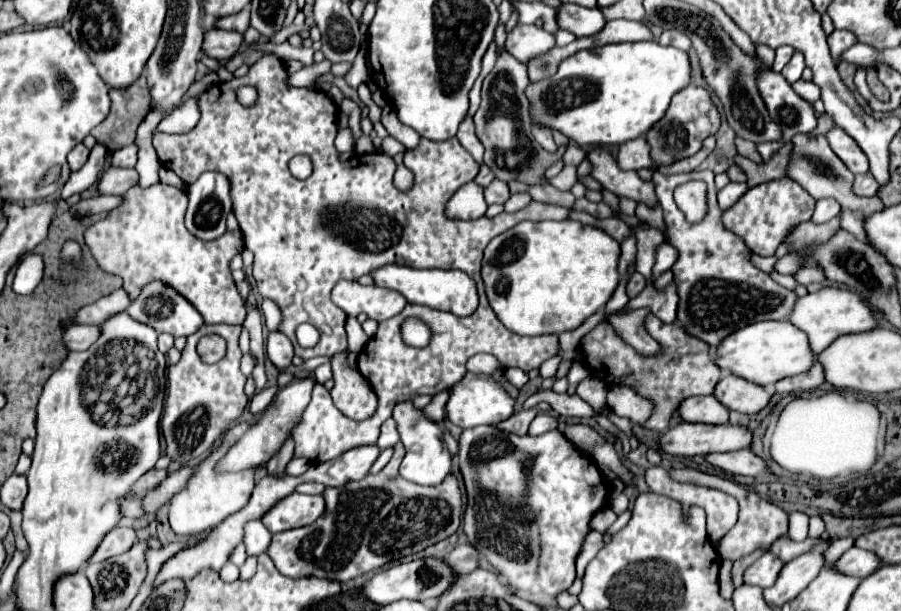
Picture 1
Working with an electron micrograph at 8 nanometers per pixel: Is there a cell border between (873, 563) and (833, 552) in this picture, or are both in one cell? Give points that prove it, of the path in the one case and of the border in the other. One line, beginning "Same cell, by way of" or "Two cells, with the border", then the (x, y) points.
Two cells, with the border (830, 565), (831, 562), (839, 560), (849, 548), (855, 545)

